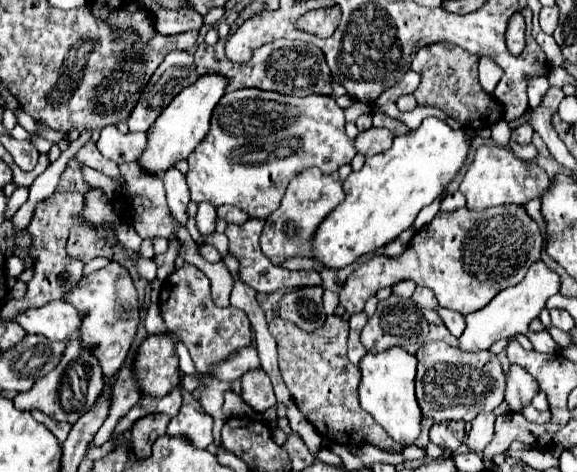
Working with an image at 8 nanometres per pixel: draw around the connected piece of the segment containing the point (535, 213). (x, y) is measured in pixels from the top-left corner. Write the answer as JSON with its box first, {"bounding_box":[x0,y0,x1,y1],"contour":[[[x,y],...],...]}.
{"bounding_box":[523,198,545,232],"contour":[[[533,198],[533,200],[529,200],[525,206],[523,206],[525,210],[527,210],[527,214],[541,226],[541,230],[545,232],[545,222],[543,222],[543,218],[541,218],[541,202],[539,202],[539,198]]]}

